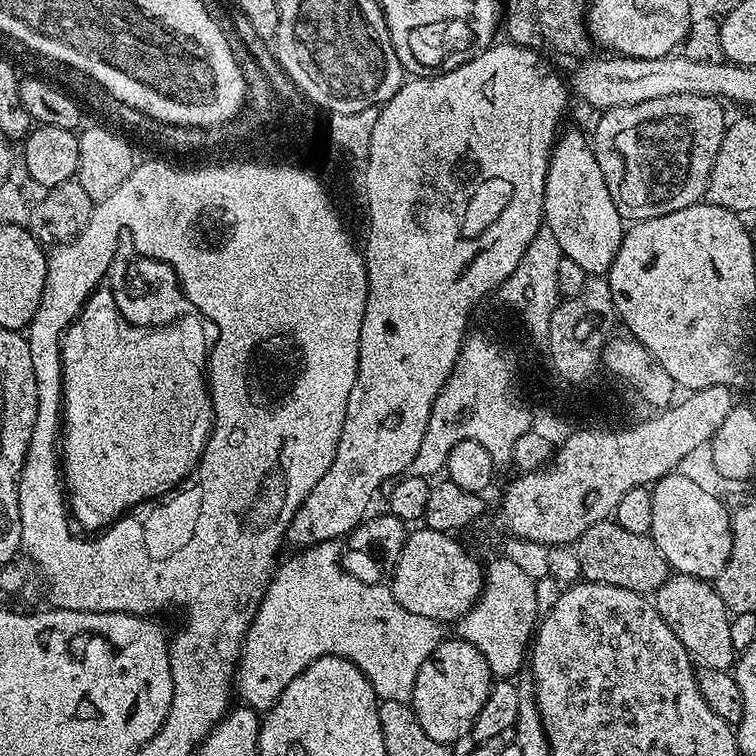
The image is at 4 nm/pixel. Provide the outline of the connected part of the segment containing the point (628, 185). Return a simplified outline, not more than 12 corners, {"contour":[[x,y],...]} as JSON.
{"contour":[[715,96],[599,113],[590,143],[625,222],[705,199]]}

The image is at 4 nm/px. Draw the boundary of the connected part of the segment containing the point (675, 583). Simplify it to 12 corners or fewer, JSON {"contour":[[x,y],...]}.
{"contour":[[669,574],[662,622],[700,668],[727,672],[732,616],[709,581]]}

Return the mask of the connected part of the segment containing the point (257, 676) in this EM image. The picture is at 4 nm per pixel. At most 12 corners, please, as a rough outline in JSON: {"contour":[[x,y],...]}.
{"contour":[[283,561],[234,677],[263,714],[319,656],[407,704],[441,621],[341,564]]}

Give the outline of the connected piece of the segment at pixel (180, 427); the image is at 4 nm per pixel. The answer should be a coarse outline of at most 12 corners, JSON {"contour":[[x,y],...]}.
{"contour":[[105,289],[64,344],[71,519],[170,493],[208,432],[196,320]]}

